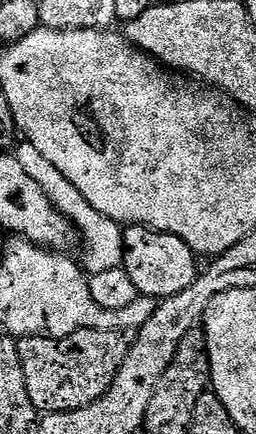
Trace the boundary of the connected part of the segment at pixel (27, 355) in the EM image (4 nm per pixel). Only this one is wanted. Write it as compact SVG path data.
M78 330L61 340L49 336L26 336L19 341L26 390L37 413L73 412L90 406L114 382L128 353L130 340L124 332Z

